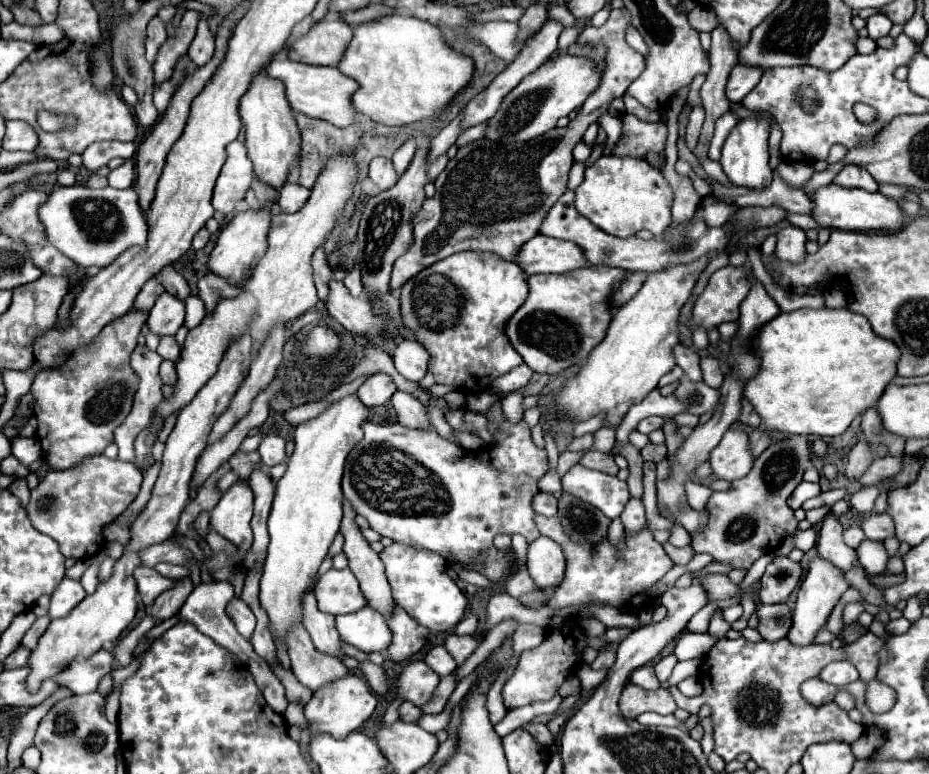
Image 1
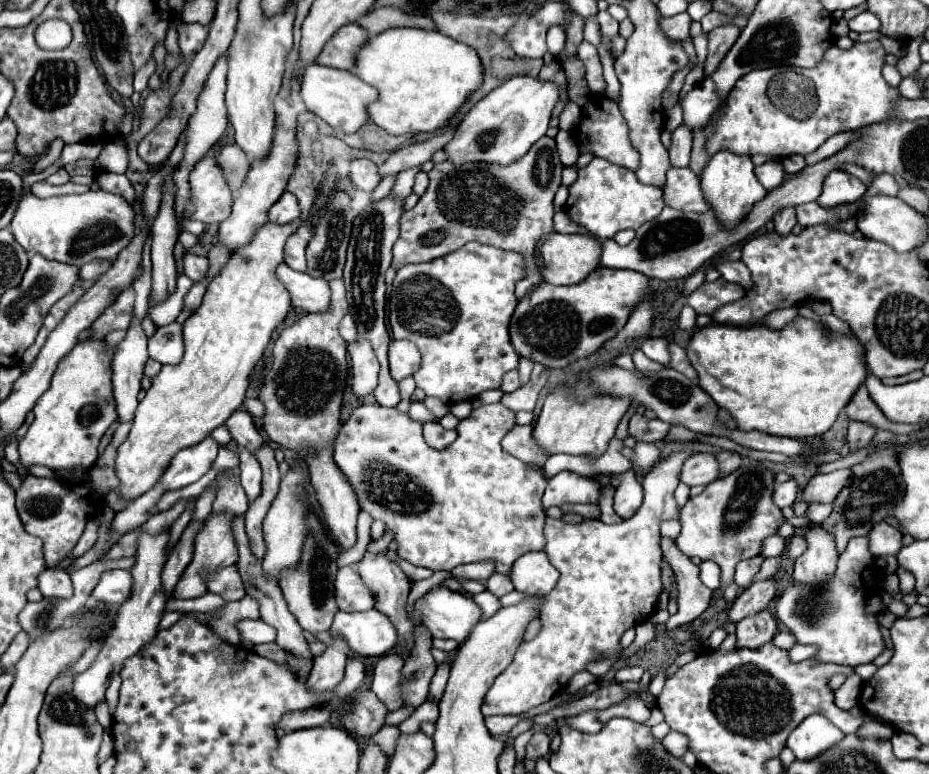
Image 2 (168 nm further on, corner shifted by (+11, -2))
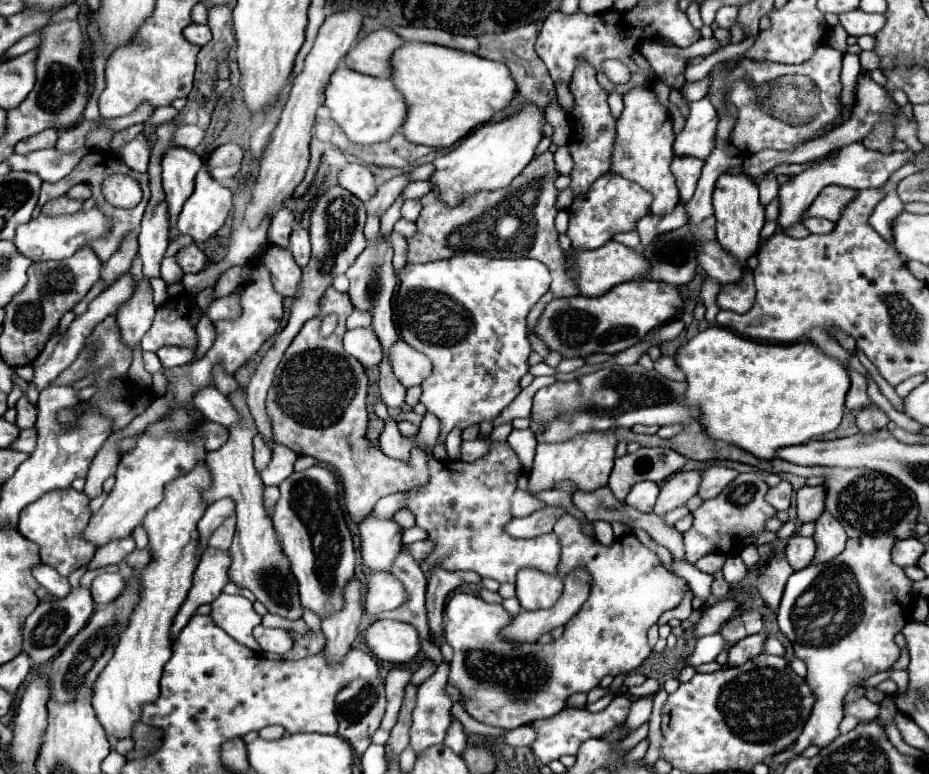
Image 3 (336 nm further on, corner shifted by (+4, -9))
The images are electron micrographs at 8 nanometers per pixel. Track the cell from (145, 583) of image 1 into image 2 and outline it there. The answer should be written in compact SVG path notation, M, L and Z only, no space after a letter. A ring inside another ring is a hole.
M107 570L101 574L93 597L105 604L123 604L131 596L133 578L129 570Z

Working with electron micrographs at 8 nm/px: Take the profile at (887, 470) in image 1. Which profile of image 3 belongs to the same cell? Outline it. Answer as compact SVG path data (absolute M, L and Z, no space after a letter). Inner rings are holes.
M802 487L796 493L796 509L798 509L798 521L810 523L816 521L824 511L824 495L826 491L820 487Z

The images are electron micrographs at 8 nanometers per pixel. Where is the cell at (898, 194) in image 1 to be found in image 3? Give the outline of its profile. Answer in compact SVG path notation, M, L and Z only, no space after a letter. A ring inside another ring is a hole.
M720 175L712 195L714 217L716 217L716 239L726 253L730 253L740 267L746 267L746 261L756 255L760 247L760 229L766 221L764 207L758 201L758 187L746 175Z

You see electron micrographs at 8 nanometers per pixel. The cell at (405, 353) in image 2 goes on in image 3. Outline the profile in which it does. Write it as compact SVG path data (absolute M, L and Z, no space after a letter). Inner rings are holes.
M398 339L390 349L388 349L388 359L392 365L394 377L404 385L404 387L414 387L420 385L432 371L430 359L412 349L406 341ZM408 383L408 385L406 385Z

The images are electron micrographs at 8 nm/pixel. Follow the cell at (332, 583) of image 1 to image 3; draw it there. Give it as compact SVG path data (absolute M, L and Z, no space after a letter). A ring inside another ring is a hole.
M390 571L372 573L366 579L366 585L368 585L368 593L364 607L372 615L378 615L388 609L396 609L408 599L404 585Z

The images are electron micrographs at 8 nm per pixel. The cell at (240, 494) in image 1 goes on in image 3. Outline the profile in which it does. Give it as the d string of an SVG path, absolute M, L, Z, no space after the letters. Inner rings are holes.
M202 553L202 561L194 571L194 583L188 591L188 597L180 611L174 617L172 623L172 641L178 637L178 633L186 627L186 623L192 619L196 609L204 603L212 603L228 583L226 569L230 567L230 555L228 553Z

